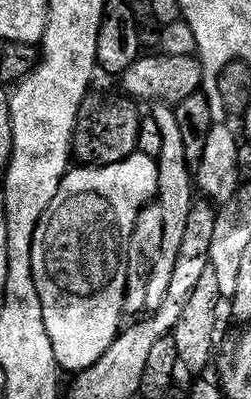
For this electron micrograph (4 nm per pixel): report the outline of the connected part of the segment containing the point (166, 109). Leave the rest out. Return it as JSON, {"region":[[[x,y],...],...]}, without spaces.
{"region":[[[157,104],[152,107],[151,117],[163,138],[162,154],[156,158],[159,184],[155,199],[156,205],[163,208],[163,244],[147,284],[145,310],[149,312],[157,310],[167,296],[167,288],[171,286],[171,272],[175,272],[175,260],[179,256],[179,247],[183,244],[184,233],[187,232],[187,220],[195,205],[195,174],[187,164],[187,148],[183,148],[183,132],[179,132],[176,109],[169,104]]]}

